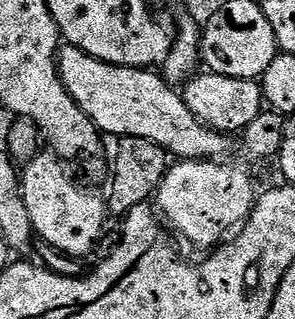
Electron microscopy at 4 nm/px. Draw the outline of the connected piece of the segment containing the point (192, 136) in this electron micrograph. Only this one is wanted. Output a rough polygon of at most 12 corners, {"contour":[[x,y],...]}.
{"contour":[[75,45],[59,77],[100,134],[172,158],[219,159],[228,138],[151,69]]}

